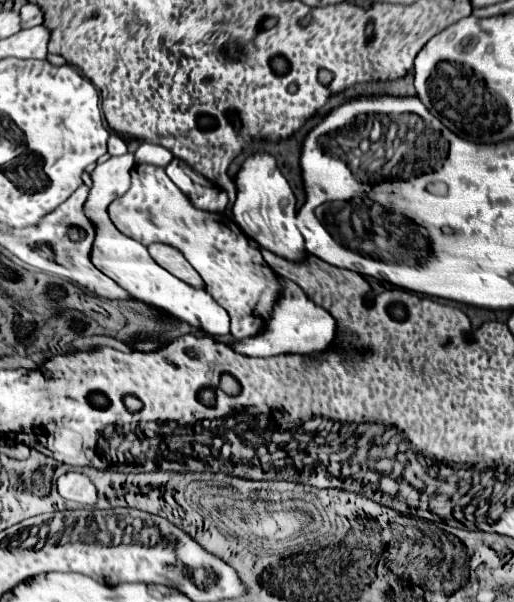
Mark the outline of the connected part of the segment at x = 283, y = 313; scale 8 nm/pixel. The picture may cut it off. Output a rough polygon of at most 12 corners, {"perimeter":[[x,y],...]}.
{"perimeter":[[295,282],[261,334],[233,340],[237,354],[269,358],[325,350],[335,318]]}

